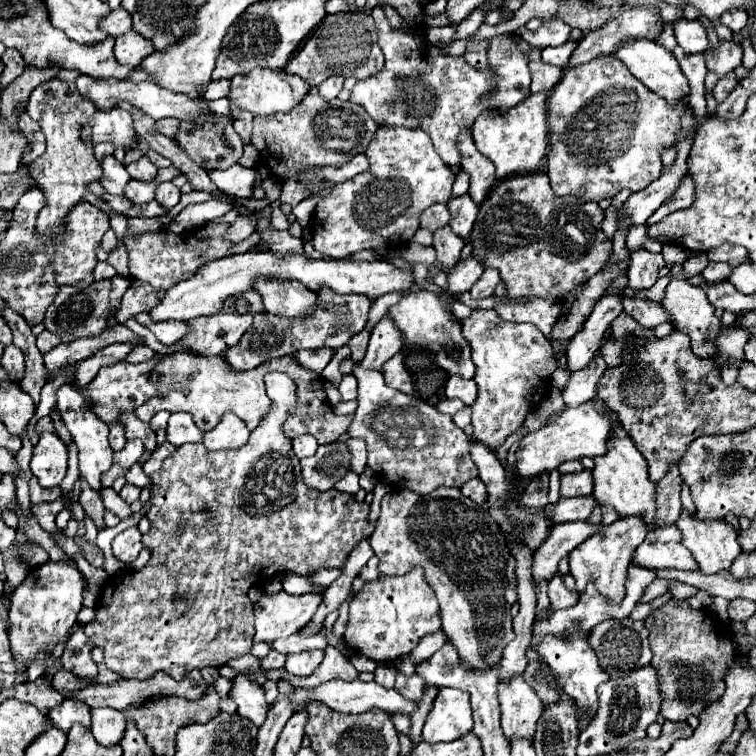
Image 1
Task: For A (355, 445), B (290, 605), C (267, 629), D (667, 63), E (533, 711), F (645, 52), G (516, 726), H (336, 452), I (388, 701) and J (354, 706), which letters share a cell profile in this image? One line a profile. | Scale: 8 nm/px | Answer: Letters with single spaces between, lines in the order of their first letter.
A
B C
D F
E G
H
I J

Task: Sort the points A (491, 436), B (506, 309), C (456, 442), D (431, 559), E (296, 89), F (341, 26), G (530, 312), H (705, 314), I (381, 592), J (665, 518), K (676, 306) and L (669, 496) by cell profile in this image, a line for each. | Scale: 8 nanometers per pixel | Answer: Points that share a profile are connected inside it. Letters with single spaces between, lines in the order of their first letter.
A
B G
C
D
E
F
H K
I
J L

